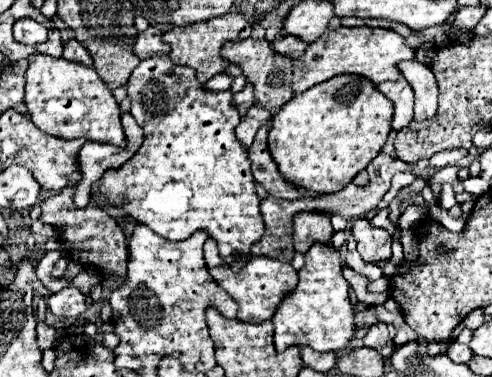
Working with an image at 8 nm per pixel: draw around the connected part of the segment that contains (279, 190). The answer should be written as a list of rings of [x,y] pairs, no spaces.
[[[268,126],[260,128],[260,132],[254,138],[252,148],[248,150],[250,162],[252,162],[252,174],[254,180],[260,182],[268,194],[276,198],[286,198],[286,200],[298,200],[304,196],[302,190],[290,186],[278,172],[276,162],[272,160],[268,152]]]

